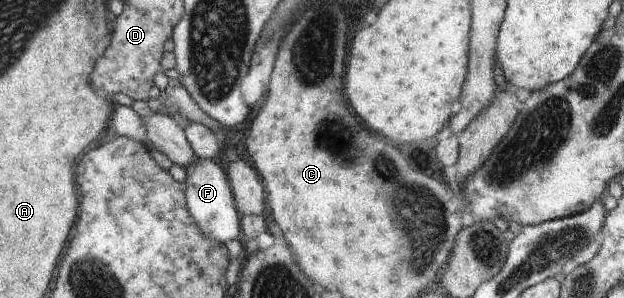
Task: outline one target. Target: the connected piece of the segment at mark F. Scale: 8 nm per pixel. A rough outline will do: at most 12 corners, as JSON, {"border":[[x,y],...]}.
{"border":[[186,165],[188,210],[207,239],[243,239],[227,172]]}

